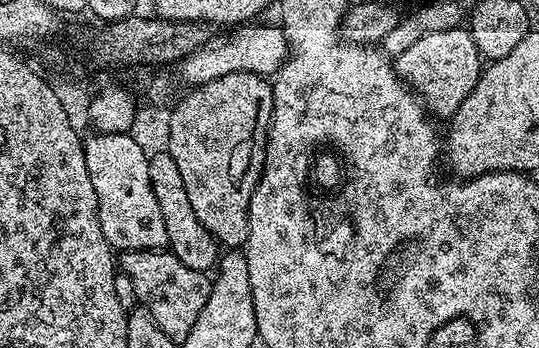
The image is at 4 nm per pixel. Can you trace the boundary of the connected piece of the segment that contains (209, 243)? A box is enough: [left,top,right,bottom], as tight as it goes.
[147,150,221,273]

